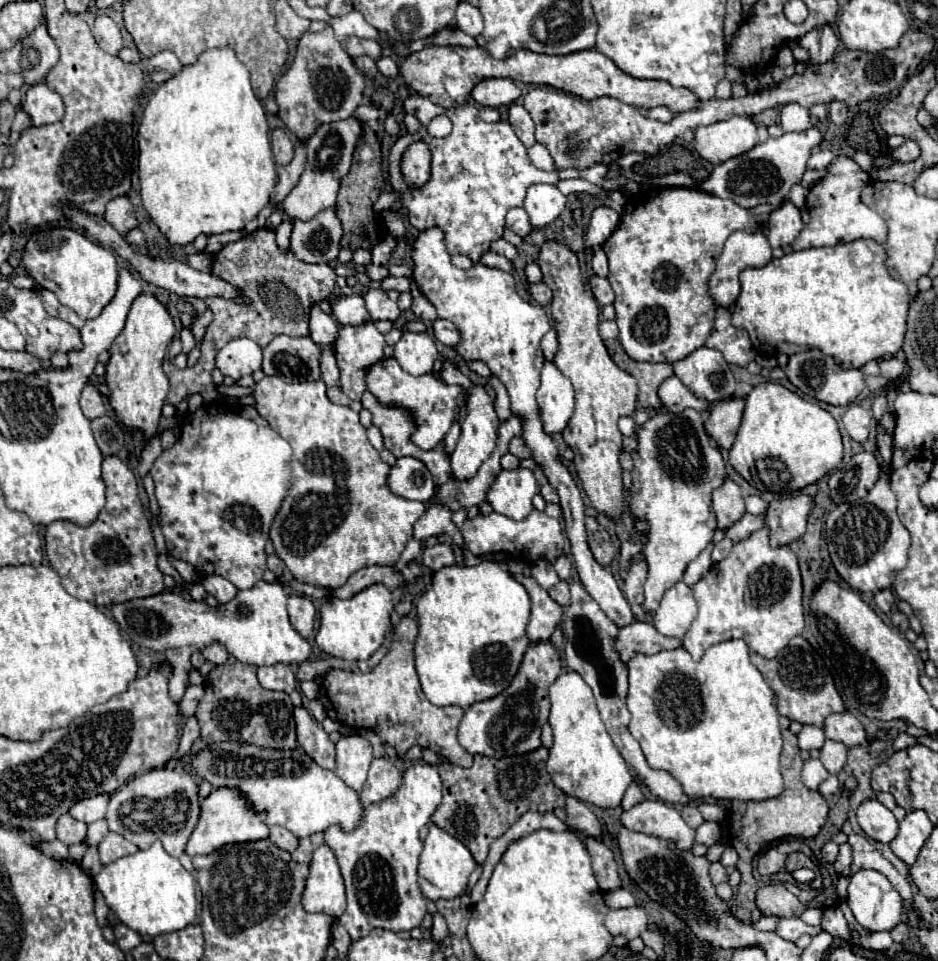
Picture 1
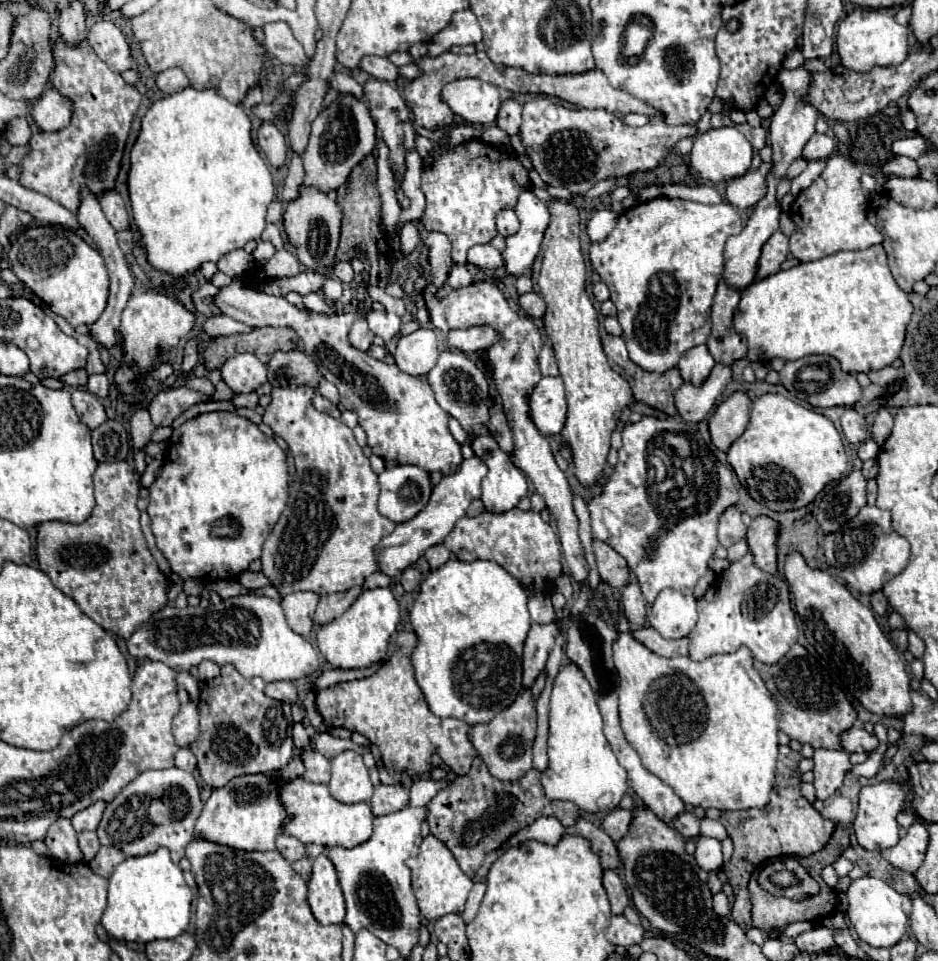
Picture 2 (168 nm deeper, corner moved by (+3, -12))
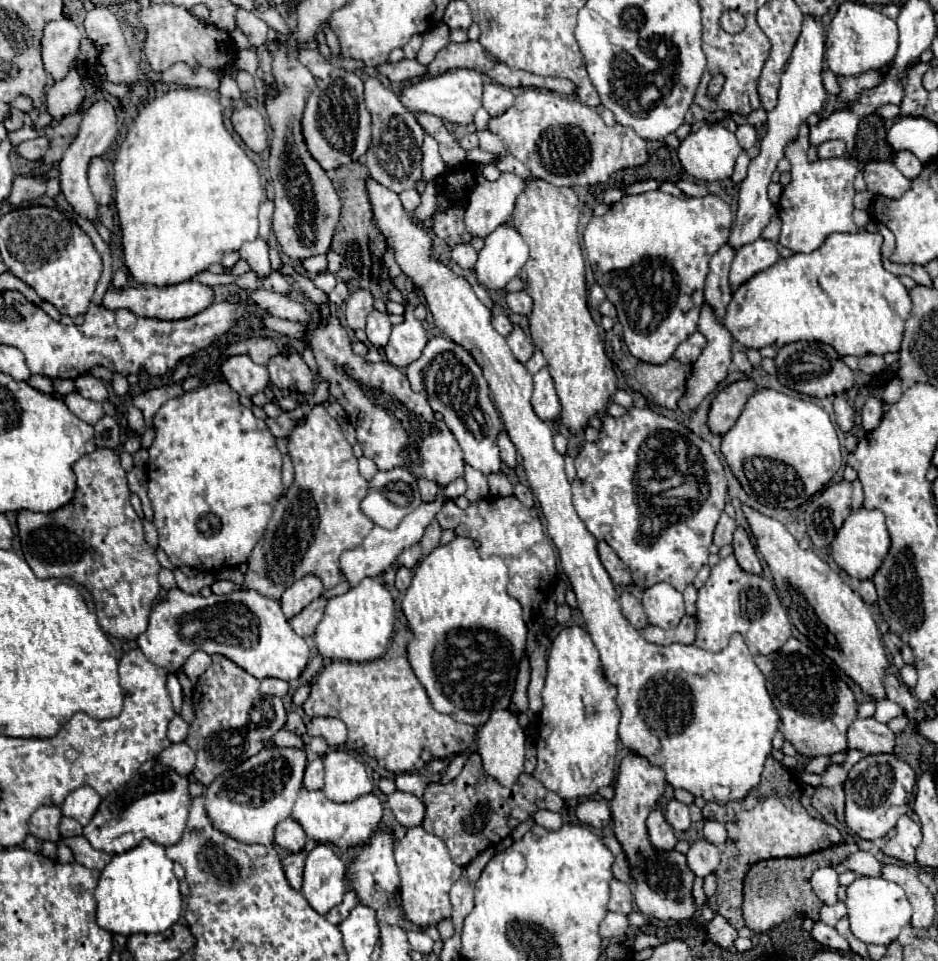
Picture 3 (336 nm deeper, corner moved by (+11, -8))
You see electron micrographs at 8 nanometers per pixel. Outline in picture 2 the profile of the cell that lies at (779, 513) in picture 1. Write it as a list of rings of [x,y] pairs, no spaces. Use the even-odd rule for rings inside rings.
[[[756,517],[752,519],[746,541],[754,555],[754,565],[764,573],[776,573],[776,535],[778,523],[770,517]]]

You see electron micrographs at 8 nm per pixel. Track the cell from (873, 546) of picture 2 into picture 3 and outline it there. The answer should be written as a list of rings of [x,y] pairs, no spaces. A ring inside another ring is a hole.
[[[852,509],[850,517],[846,517],[842,529],[838,529],[832,545],[830,555],[834,563],[844,569],[852,579],[866,581],[872,579],[874,573],[880,569],[882,561],[886,559],[886,553],[890,551],[890,533],[884,523],[884,513],[878,509]]]

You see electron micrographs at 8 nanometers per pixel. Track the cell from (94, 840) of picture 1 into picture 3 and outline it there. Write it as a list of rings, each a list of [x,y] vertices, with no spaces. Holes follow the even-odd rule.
[[[62,817],[62,821],[60,821],[60,833],[62,833],[62,837],[82,835],[82,825],[78,825],[78,821],[74,821],[74,819]]]

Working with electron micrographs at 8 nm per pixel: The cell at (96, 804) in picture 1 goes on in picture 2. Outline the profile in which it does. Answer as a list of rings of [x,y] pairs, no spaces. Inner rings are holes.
[[[96,801],[96,803],[92,803],[90,807],[78,811],[78,813],[72,817],[72,827],[74,827],[76,831],[84,831],[84,829],[94,831],[94,829],[98,827],[100,819],[102,819],[104,807],[106,807],[104,801]]]

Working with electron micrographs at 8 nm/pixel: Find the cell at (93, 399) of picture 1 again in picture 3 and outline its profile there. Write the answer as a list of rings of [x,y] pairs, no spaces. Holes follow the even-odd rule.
[[[72,391],[64,397],[64,403],[68,405],[68,409],[82,421],[94,425],[102,419],[104,411],[102,411],[102,405],[98,401],[90,401],[86,397],[82,397],[78,391]]]

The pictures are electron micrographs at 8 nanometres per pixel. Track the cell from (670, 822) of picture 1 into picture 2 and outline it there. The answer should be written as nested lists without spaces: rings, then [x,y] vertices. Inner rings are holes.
[[[618,807],[602,819],[602,831],[606,831],[612,837],[612,841],[620,841],[628,833],[630,819],[632,819],[632,813]]]

